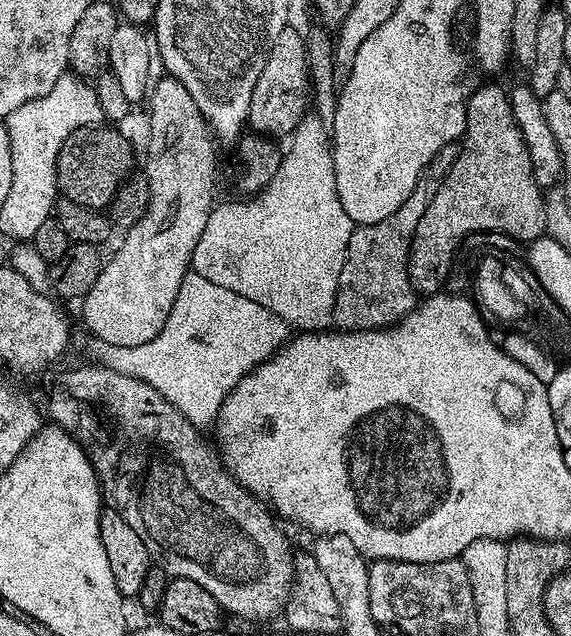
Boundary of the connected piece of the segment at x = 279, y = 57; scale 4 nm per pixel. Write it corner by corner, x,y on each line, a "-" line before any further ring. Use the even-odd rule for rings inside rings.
286,27
286,29
283,30
275,39
273,46
269,48
269,56
265,59
265,66
259,75
259,79
255,83
255,91
251,95
251,107
249,108
249,119
247,122
250,130
256,131
258,134
278,135
277,133
285,133
285,135
289,135
292,134
294,129
298,128
298,126
302,124
301,116
304,115
305,105
307,109
307,102
311,97
311,86
309,84
309,64
307,63
307,55
305,54
305,42
306,38
304,36
300,37
300,35
293,30
293,27

